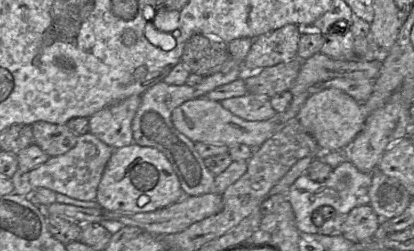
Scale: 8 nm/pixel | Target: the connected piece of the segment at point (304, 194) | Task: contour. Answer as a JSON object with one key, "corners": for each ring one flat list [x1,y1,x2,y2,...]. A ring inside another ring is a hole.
{"corners":[[347,148,334,152,322,152,316,159,333,168,329,177,323,182,315,182,308,177,307,173,303,174,291,185,286,194,294,211,298,231,310,234,320,233,320,228,315,226,312,221,313,212,320,207,331,206,338,214,347,215,355,207,369,205,369,188,372,182,372,173,359,171,348,160]]}

